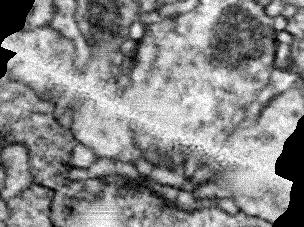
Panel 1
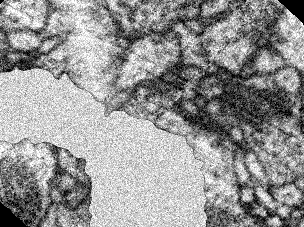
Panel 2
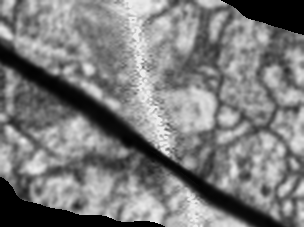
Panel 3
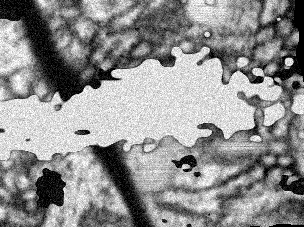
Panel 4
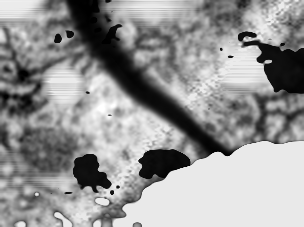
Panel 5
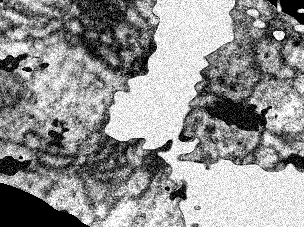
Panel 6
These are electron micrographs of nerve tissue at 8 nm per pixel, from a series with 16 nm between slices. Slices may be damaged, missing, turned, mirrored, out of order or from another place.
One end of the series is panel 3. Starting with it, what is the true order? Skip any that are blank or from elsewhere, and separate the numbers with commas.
3, 1, 4, 6, 5, 2

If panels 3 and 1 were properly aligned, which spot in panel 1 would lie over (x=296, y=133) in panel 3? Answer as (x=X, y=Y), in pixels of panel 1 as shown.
(x=35, y=212)

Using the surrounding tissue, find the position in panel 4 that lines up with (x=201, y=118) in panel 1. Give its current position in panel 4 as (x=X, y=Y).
(x=137, y=155)

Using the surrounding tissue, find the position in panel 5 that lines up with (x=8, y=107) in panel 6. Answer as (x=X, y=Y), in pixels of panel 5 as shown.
(x=67, y=164)

